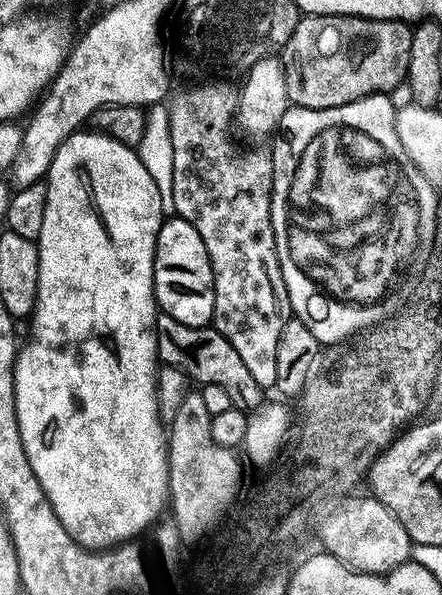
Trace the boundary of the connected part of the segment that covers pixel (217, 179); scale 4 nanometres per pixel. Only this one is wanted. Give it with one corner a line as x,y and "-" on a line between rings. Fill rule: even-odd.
210,82
207,84
210,85
206,88
196,88
193,92
186,93
176,105
171,105
170,108
170,134
168,137
174,146
174,182
172,183
174,212
179,219
190,222
190,226
194,226
194,230
198,230
198,234
202,234
202,242
206,245
206,254
210,254
210,266
214,270
214,310
212,311
211,327
216,328
218,334
222,334
222,338
226,338
226,342
230,342
230,346
234,346
234,350
238,350
238,355
242,358
246,370
250,370
254,382
258,382
261,386
272,386
275,385
278,378
276,355
278,354
280,332
284,328
286,319
284,307
288,299
282,270
279,266
278,254
276,253
276,239
274,238
274,226
272,225
272,157
267,151
256,152
250,156
239,156
236,153
236,148
232,145
232,140
228,135
231,134
232,128
234,132
234,117
238,99
237,89
224,82

